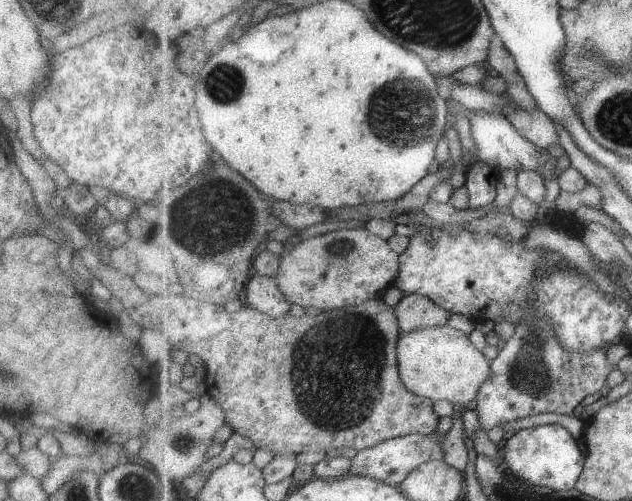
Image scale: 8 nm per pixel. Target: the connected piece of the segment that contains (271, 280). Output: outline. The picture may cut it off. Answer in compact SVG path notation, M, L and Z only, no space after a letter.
M255 274L253 280L250 281L244 302L273 318L289 315L292 305L285 297L277 278L259 274Z

